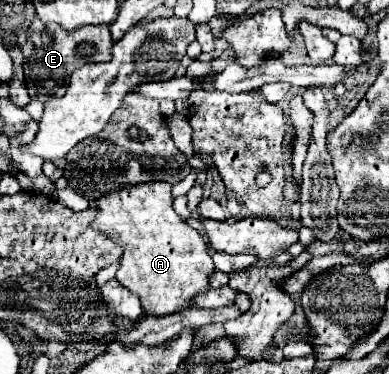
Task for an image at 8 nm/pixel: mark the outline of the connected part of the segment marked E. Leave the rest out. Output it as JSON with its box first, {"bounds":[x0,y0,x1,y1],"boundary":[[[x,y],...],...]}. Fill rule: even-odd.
{"bounds":[24,18,114,104],"boundary":[[[36,18],[28,28],[28,40],[24,44],[24,76],[26,76],[30,98],[46,104],[50,98],[62,96],[66,92],[66,84],[72,72],[90,60],[108,62],[112,58],[112,46],[114,40],[106,24],[82,26],[78,30],[66,32],[58,28],[58,24],[42,24]]]}

